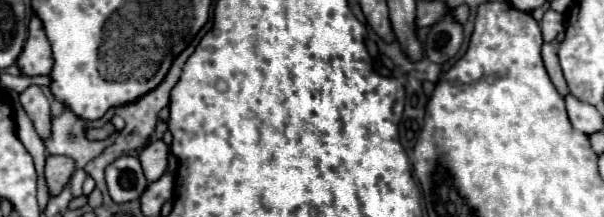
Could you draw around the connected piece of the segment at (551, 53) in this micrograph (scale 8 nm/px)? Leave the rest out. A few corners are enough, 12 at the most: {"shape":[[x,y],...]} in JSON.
{"shape":[[543,44],[545,70],[561,96],[567,84],[553,44]]}

